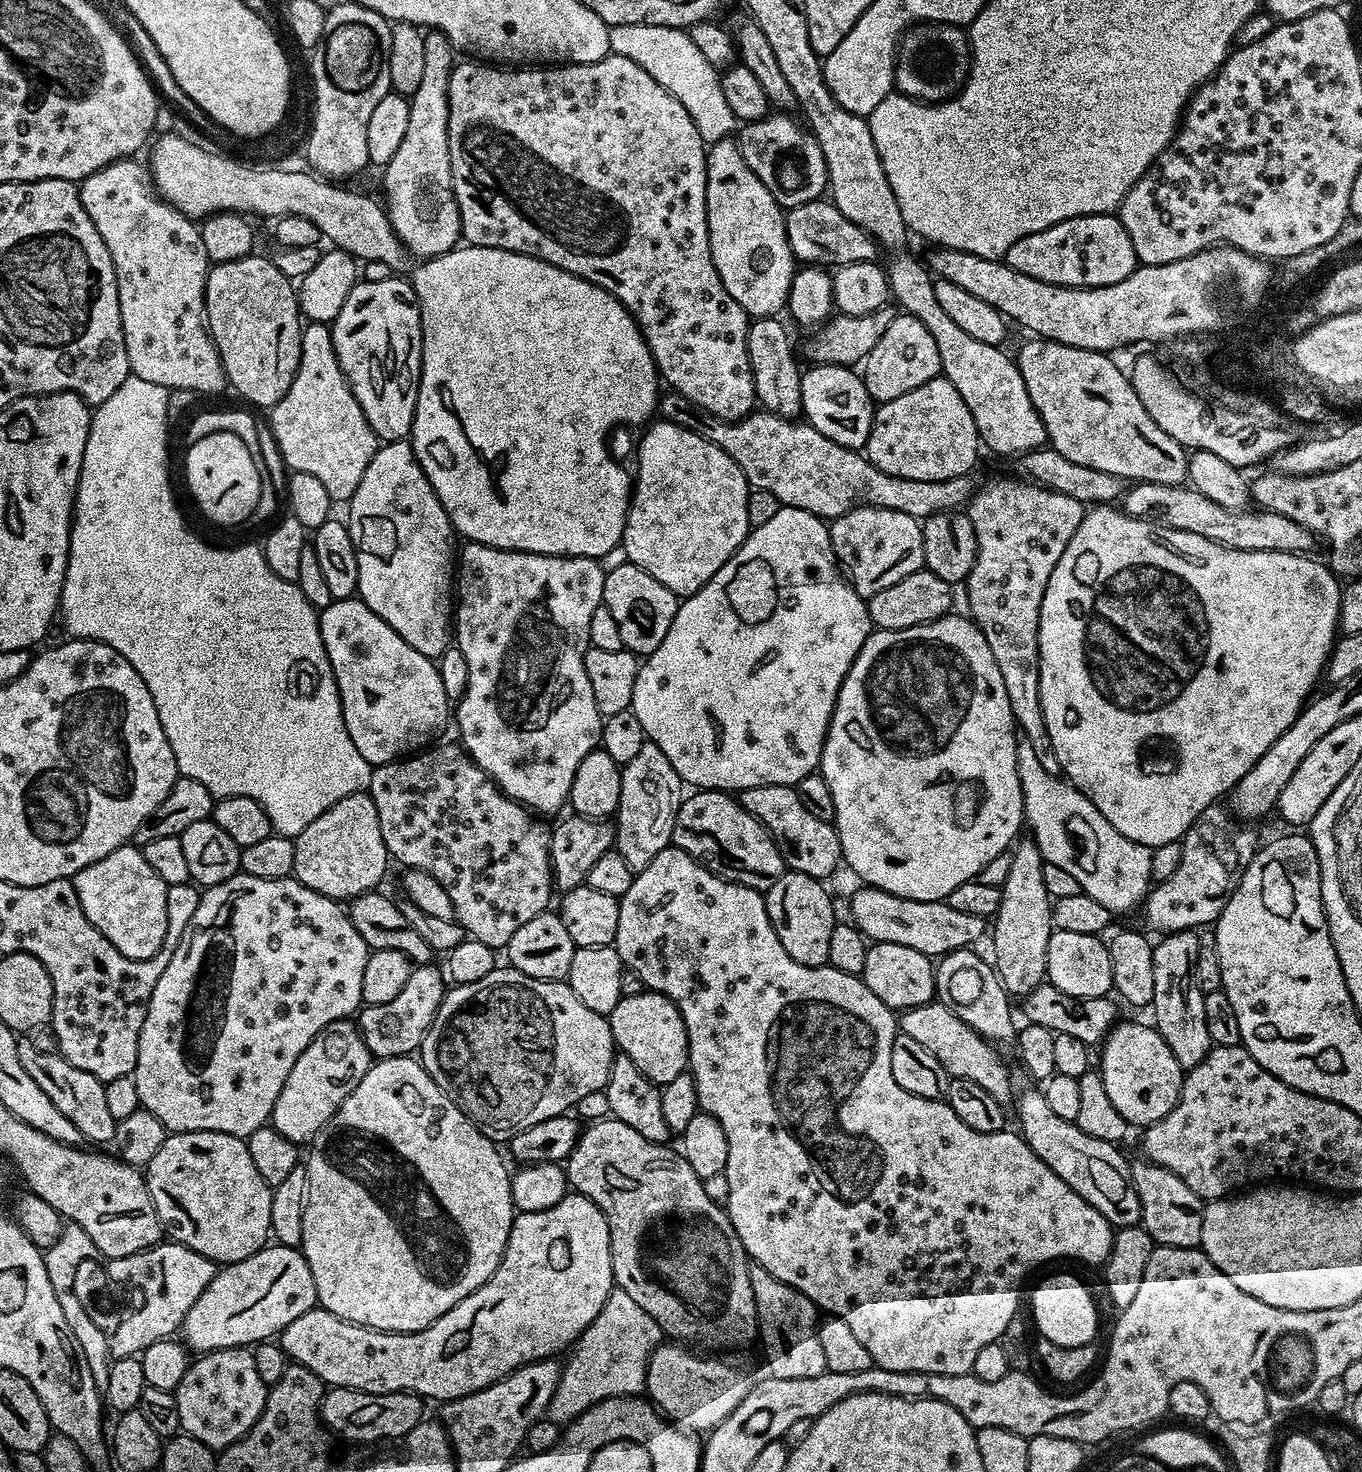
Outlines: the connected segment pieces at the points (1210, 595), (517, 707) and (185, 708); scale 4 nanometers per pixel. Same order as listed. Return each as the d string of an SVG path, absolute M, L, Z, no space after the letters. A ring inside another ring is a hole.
M1092 506L1085 511L1078 530L1074 530L1074 538L1070 538L1062 558L1058 558L1058 566L1054 566L1054 574L1050 574L1050 582L1042 598L1042 610L1038 622L1040 697L1042 698L1042 714L1046 718L1046 734L1050 734L1050 746L1058 758L1061 773L1066 777L1068 783L1073 784L1086 799L1094 802L1094 806L1104 815L1106 822L1110 822L1110 826L1118 830L1118 834L1126 834L1126 838L1151 849L1179 841L1190 825L1200 817L1202 810L1217 803L1221 799L1219 796L1227 797L1232 787L1256 765L1258 758L1262 758L1262 754L1266 754L1266 750L1270 750L1270 746L1276 739L1296 721L1296 715L1313 695L1312 687L1315 686L1316 679L1325 671L1328 657L1332 654L1332 645L1338 639L1340 626L1341 581L1327 563L1320 561L1319 564L1318 561L1311 560L1312 558L1311 555L1298 552L1251 552L1250 550L1223 548L1218 542L1210 542L1210 538L1202 538L1202 534L1190 534L1186 530L1174 530L1170 526L1162 526L1149 520L1139 520L1133 516L1127 516L1116 506Z
M471 542L465 543L458 552L458 567L454 573L454 644L462 650L466 658L468 681L464 687L464 697L454 708L454 728L456 724L457 730L460 731L459 743L469 758L490 776L510 799L517 800L536 814L556 812L568 804L570 786L574 782L574 774L578 774L582 758L586 758L586 754L593 752L600 744L602 717L598 706L594 706L594 690L590 686L590 678L586 678L584 655L590 647L590 618L594 615L594 610L602 607L605 575L599 559L590 556L547 556L502 550Z
M130 374L126 378L126 382L122 382L122 386L118 386L118 390L114 390L114 395L116 400L106 398L108 408L103 408L100 404L95 405L94 411L100 416L100 424L132 424L132 432L108 432L108 440L100 440L100 432L90 432L88 435L92 439L92 456L82 458L82 470L80 471L80 481L84 484L84 520L78 520L78 513L73 511L72 537L68 547L68 569L64 575L64 589L60 595L59 611L62 613L62 620L64 616L65 626L68 627L67 635L78 640L97 640L118 650L118 654L122 654L122 658L126 658L126 662L130 662L130 666L134 666L134 670L138 670L138 674L142 674L142 682L146 682L146 686L150 690L150 698L154 698L154 706L158 710L158 722L162 722L162 730L166 730L170 750L174 750L176 770L179 775L194 778L194 782L202 782L202 786L206 786L206 790L210 790L213 797L216 798L222 796L254 798L254 802L258 802L258 806L262 806L262 810L266 810L266 814L271 818L273 833L277 836L294 838L298 834L302 834L302 830L306 830L306 826L310 826L310 822L314 822L314 818L318 818L318 814L330 810L330 806L334 806L334 802L342 802L342 798L355 792L368 792L373 769L373 765L368 764L366 758L362 758L362 754L358 754L358 746L354 746L354 738L350 738L350 734L346 730L338 686L336 680L330 675L326 646L320 642L320 618L317 609L313 608L311 602L306 598L306 594L302 594L300 585L295 580L283 580L278 578L278 574L274 574L274 570L270 570L264 557L263 547L256 545L255 548L252 544L240 544L237 548L208 548L207 539L201 538L197 544L188 544L188 536L180 536L180 524L183 520L172 520L172 507L175 504L164 504L164 483L170 479L170 473L168 473L169 389L158 386L158 382L146 382L146 378L138 378ZM140 424L148 424L148 448L140 448ZM140 472L148 472L148 480L140 480Z

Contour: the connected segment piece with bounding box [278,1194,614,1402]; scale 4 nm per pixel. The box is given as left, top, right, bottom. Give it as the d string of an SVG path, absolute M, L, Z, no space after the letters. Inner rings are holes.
M569 1194L561 1198L552 1210L519 1213L512 1220L508 1242L509 1244L502 1254L502 1262L498 1266L498 1270L494 1270L491 1278L478 1290L474 1290L474 1294L462 1298L462 1302L458 1302L458 1306L454 1306L449 1312L442 1314L442 1318L438 1318L421 1332L376 1332L373 1328L363 1328L357 1324L346 1322L342 1318L330 1314L326 1309L317 1306L311 1308L306 1314L302 1314L302 1318L294 1318L294 1322L290 1322L290 1326L286 1326L284 1331L280 1333L278 1343L284 1349L289 1361L306 1366L318 1379L323 1380L325 1385L333 1388L353 1388L359 1392L369 1392L370 1394L415 1392L421 1398L427 1398L429 1401L431 1401L430 1399L440 1400L439 1402L457 1400L466 1394L474 1394L478 1390L506 1378L524 1364L533 1364L535 1360L555 1357L557 1355L555 1352L562 1351L564 1347L567 1349L569 1346L575 1345L581 1334L592 1325L594 1318L598 1318L602 1306L606 1306L606 1298L614 1287L608 1223L602 1210L598 1206L594 1206L594 1202L584 1196Z

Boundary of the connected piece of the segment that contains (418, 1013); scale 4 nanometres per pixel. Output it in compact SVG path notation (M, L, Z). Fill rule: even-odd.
M431 963L413 967L410 978L406 978L406 986L402 986L402 991L395 998L390 998L390 1002L381 1004L369 1004L361 1007L358 1012L358 1027L360 1036L366 1042L369 1052L376 1060L385 1060L395 1056L406 1056L415 1053L423 1042L425 1034L430 1030L434 1022L434 1014L438 1014L438 1006L442 1006L446 991L446 976L443 971L432 968Z

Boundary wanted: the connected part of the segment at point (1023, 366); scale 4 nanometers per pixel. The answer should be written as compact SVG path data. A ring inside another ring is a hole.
M1028 338L1028 341L1020 348L1020 353L1015 353L1014 359L1018 370L1022 374L1022 382L1026 382L1026 394L1030 394L1030 402L1034 402L1034 410L1038 410L1038 414L1044 423L1044 429L1048 435L1047 443L1054 450L1058 450L1058 454L1062 454L1066 458L1070 458L1070 462L1078 462L1078 466L1094 466L1094 470L1106 470L1106 474L1114 474L1121 476L1126 482L1139 482L1142 484L1184 484L1188 479L1188 457L1184 445L1179 444L1174 438L1170 438L1170 434L1166 434L1166 430L1162 430L1162 426L1158 426L1158 422L1154 422L1154 418L1150 418L1150 414L1146 414L1146 406L1142 406L1142 402L1138 399L1138 394L1134 390L1131 379L1112 361L1111 355L1095 352L1094 350L1086 350L1085 348L1075 348L1074 346L1066 346L1059 344L1053 340L1041 340L1039 338Z

